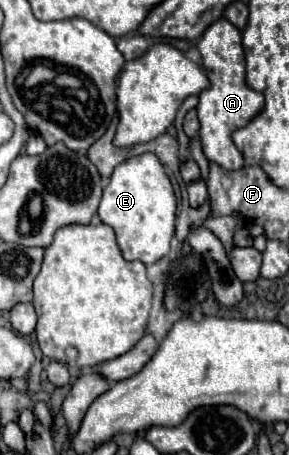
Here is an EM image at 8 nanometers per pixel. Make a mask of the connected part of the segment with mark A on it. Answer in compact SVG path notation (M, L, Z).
M221 18L203 32L197 40L197 50L203 58L203 70L211 82L207 90L199 94L197 116L201 122L199 140L203 146L203 154L209 162L219 164L225 170L239 170L243 168L243 154L233 144L231 134L237 128L247 126L265 106L265 98L261 92L255 92L245 82L245 56L243 56L243 42L241 32L227 20Z

